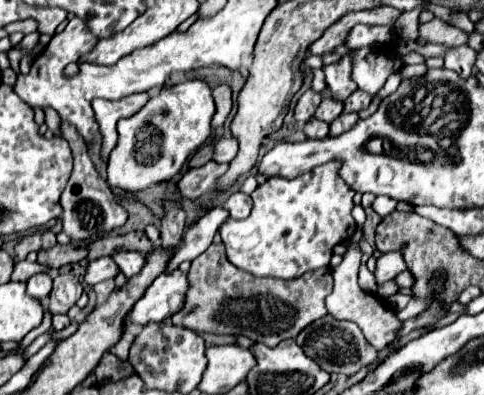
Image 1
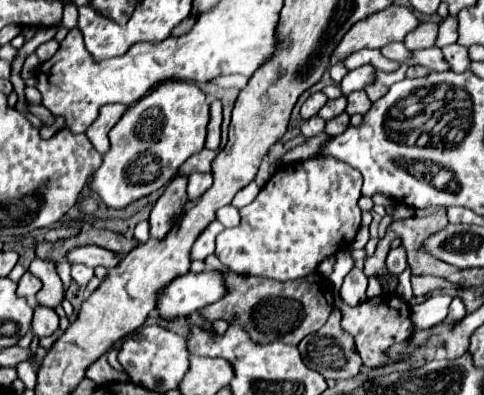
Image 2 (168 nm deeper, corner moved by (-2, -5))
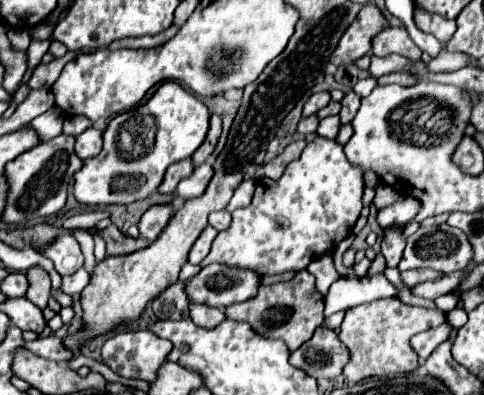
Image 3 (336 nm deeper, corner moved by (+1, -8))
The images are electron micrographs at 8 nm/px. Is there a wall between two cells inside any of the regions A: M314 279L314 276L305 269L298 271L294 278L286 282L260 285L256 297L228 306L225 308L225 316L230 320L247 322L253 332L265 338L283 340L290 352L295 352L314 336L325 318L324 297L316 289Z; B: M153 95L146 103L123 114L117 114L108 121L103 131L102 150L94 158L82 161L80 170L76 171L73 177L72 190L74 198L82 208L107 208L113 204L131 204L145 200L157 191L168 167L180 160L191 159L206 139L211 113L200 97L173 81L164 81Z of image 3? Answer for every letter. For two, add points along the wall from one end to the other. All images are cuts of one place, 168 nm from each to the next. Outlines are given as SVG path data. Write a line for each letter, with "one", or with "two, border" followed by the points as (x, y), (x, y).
A: one
B: one

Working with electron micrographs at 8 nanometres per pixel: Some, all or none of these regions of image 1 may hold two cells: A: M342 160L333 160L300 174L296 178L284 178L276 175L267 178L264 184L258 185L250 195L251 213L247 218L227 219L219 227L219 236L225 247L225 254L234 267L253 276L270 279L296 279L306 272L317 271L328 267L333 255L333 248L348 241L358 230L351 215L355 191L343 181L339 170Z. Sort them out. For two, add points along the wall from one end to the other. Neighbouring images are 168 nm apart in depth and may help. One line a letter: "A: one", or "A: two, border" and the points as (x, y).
A: one

